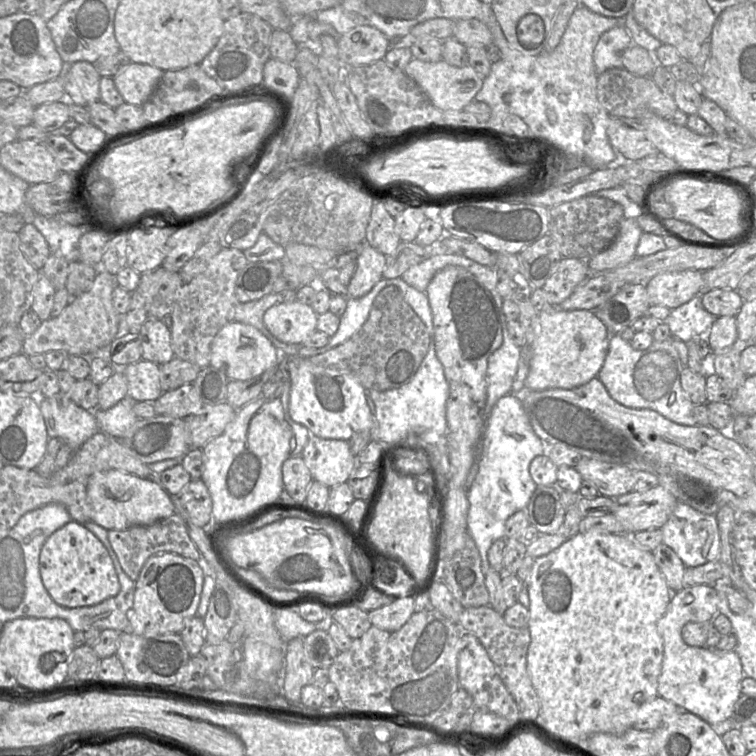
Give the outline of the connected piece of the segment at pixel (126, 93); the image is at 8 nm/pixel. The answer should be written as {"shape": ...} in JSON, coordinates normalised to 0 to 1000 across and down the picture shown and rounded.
{"shape":[[[173,82],[148,103],[165,136],[188,140],[205,122],[216,98],[208,89]]]}

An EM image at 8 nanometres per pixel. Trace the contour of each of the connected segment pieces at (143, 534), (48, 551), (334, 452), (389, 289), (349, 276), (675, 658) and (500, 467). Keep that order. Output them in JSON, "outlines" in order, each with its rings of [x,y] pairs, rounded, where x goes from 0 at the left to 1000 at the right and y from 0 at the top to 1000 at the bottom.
{"outlines":[[[[234,679],[196,696],[144,701],[143,713],[164,757],[180,770],[192,743],[204,733],[226,730],[262,742],[266,731],[250,709],[245,689]]],[[[97,688],[62,712],[53,730],[52,753],[63,786],[86,804],[123,802],[159,782],[159,771],[144,730],[111,693]]],[[[411,575],[398,603],[414,635],[435,646],[459,638],[474,615],[458,582]]],[[[512,378],[496,394],[488,421],[463,448],[407,475],[419,484],[444,487],[470,499],[485,516],[509,517],[541,507],[569,456],[565,434],[524,378]]],[[[481,317],[479,335],[450,356],[450,370],[458,378],[460,394],[487,389],[507,368],[511,339]]],[[[918,774],[889,783],[878,813],[869,823],[869,833],[876,844],[878,866],[876,888],[870,901],[870,919],[894,931],[898,937],[925,947],[939,959],[951,959],[967,950],[971,934],[980,921],[979,905],[985,892],[976,865],[947,861],[944,857],[909,853],[901,840],[903,828],[911,823],[942,821],[950,811],[950,783],[939,774]]],[[[672,521],[663,525],[652,538],[646,563],[639,565],[639,578],[635,581],[635,619],[619,649],[619,704],[627,713],[638,739],[638,757],[643,761],[649,751],[646,742],[646,729],[652,717],[668,712],[669,689],[684,676],[697,673],[700,663],[712,642],[701,627],[704,608],[720,602],[722,586],[709,575],[689,529],[690,522]]]]}

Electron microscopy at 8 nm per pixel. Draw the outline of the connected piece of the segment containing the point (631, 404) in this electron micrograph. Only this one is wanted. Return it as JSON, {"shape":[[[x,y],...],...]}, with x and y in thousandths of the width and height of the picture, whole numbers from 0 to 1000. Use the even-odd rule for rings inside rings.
{"shape":[[[808,442],[804,466],[790,499],[799,508],[806,522],[824,537],[841,541],[861,541],[896,561],[917,563],[922,561],[917,550],[918,533],[902,515],[899,504],[905,485],[889,444],[878,451],[865,451],[853,463],[841,463],[835,458],[833,452],[825,450],[819,442]]]}

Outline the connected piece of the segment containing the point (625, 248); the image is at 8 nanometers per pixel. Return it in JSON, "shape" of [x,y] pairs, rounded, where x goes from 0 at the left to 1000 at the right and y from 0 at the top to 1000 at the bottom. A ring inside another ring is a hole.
{"shape":[[[827,287],[812,319],[798,332],[776,344],[782,360],[800,360],[833,347],[851,306],[837,287]]]}

